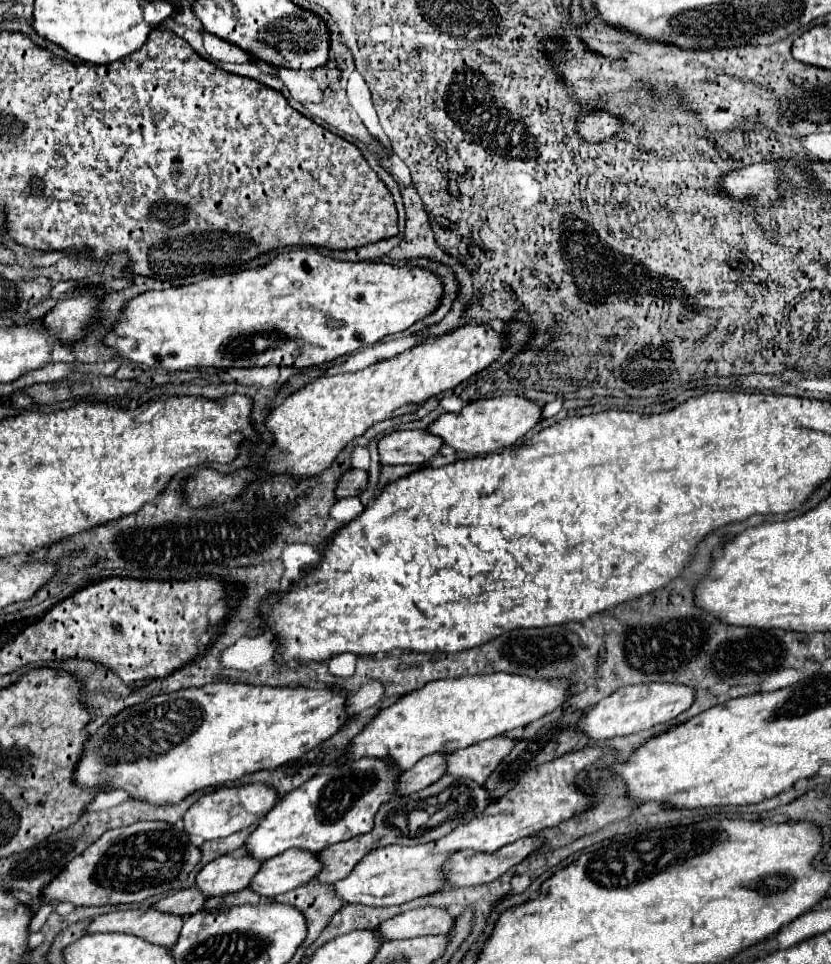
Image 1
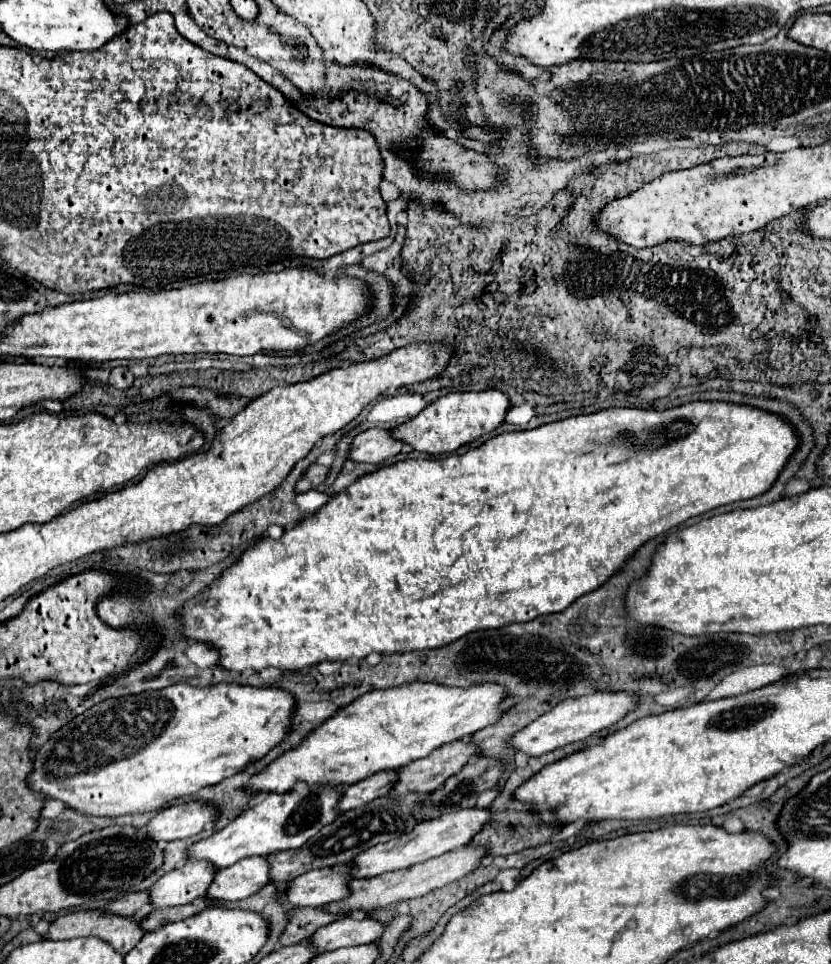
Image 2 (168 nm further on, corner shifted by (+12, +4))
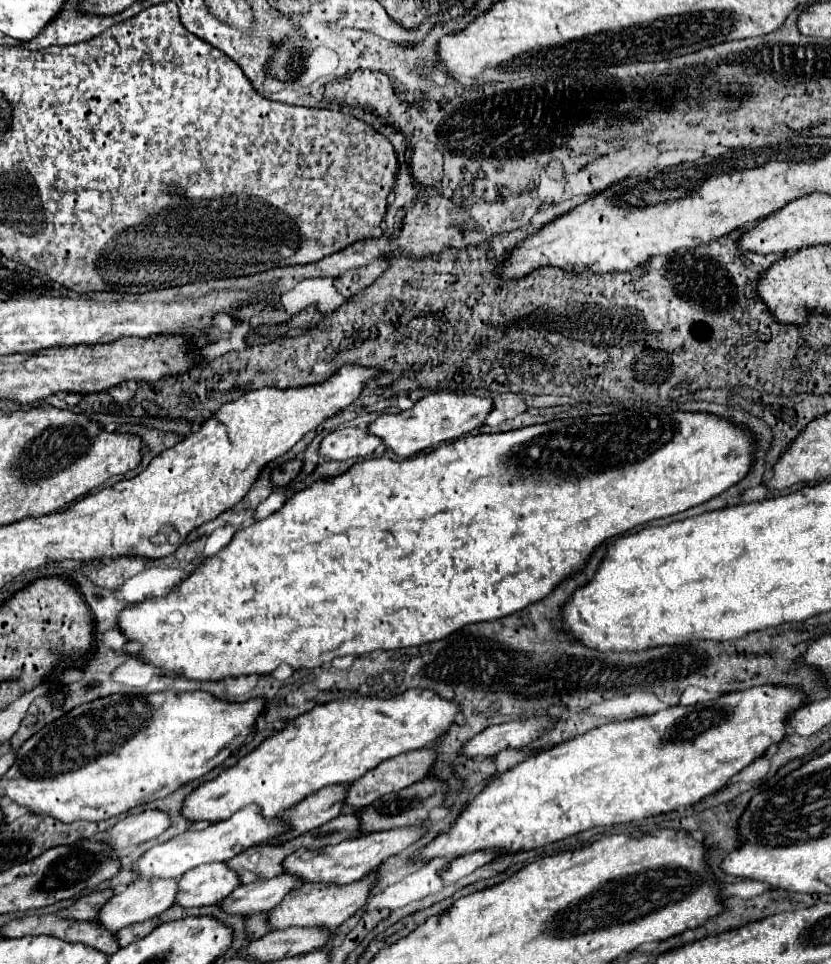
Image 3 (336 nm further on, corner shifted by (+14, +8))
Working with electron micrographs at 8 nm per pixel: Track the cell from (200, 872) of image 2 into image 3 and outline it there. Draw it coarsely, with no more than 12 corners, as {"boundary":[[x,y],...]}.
{"boundary":[[135,879],[97,921],[117,933],[175,903],[177,879]]}

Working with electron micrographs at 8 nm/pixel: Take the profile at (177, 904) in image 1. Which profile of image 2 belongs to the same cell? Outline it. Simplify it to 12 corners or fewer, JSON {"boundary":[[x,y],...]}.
{"boundary":[[145,891],[127,893],[103,907],[107,913],[141,921],[153,907]]}

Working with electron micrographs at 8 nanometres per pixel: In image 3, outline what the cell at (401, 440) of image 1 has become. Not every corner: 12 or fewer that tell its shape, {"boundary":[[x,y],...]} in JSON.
{"boundary":[[347,427],[329,433],[323,459],[365,459],[383,445],[377,435]]}

